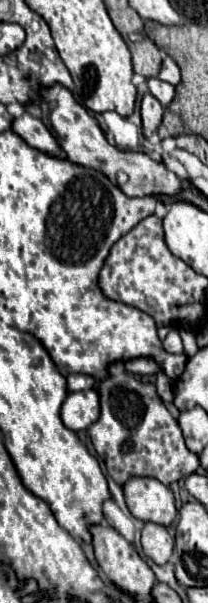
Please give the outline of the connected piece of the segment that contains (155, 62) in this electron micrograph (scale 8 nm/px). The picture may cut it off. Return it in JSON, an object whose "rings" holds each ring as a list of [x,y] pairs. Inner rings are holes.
{"rings":[[[151,39],[139,41],[139,43],[129,43],[129,51],[133,55],[133,71],[143,77],[157,77],[161,69],[161,55],[157,45]]]}

